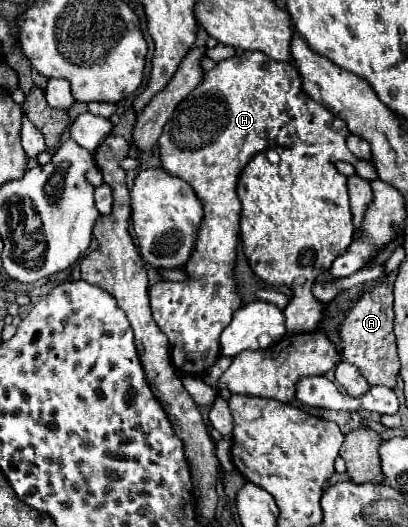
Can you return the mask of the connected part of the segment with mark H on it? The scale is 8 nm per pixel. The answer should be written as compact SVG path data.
M241 52L229 60L219 62L213 70L203 74L203 82L177 106L177 110L165 124L163 134L159 138L161 166L167 172L185 178L185 182L193 186L193 190L203 202L205 216L199 228L199 236L197 236L197 244L191 254L191 260L185 266L189 280L187 282L157 282L149 290L149 298L151 298L153 320L157 322L161 332L169 338L171 358L181 374L203 374L205 368L217 360L219 334L231 322L233 312L241 306L241 298L235 292L235 280L233 280L235 246L237 246L239 214L241 214L241 202L237 196L237 180L239 180L241 170L247 166L247 162L255 154L263 150L269 150L275 146L297 148L301 144L307 148L307 154L323 152L323 158L327 158L333 164L339 160L345 160L353 164L357 176L365 180L377 180L377 170L373 162L371 160L363 162L361 158L355 158L349 152L345 144L347 136L349 136L347 124L303 92L297 68L291 62L271 60L263 52Z

